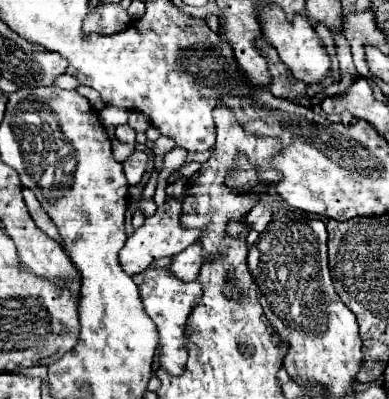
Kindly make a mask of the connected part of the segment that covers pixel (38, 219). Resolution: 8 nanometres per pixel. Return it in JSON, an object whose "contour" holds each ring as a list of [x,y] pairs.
{"contour":[[[22,189],[22,193],[24,193],[24,201],[26,201],[26,207],[28,207],[28,211],[30,211],[30,215],[32,215],[32,219],[34,219],[34,223],[48,235],[48,237],[52,237],[54,241],[58,241],[58,243],[62,243],[62,237],[60,237],[60,233],[58,233],[58,229],[56,229],[56,225],[52,223],[52,219],[46,215],[46,211],[40,207],[40,203],[38,203],[38,199],[36,199],[36,195],[30,191],[30,189]]]}

